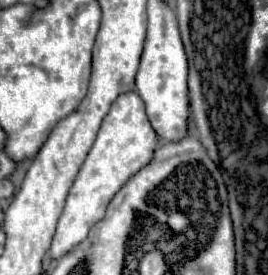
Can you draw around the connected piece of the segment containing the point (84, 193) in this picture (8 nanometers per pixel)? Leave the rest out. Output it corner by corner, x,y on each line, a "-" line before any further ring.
136,91
122,93
112,103
108,115
104,117
96,141
68,193
66,207
58,221
56,235
52,239
50,259
62,257
62,253
68,253
74,245
78,245
78,241
86,237
90,227
104,217
106,207
112,201
114,193
118,193
118,189
122,189
122,185
132,175
136,175
142,167
146,167
154,159
154,149
158,149
160,145
162,143
146,117
142,97

